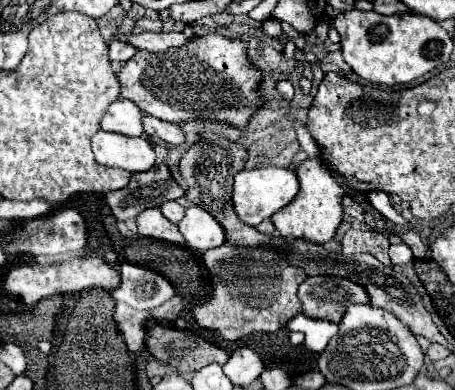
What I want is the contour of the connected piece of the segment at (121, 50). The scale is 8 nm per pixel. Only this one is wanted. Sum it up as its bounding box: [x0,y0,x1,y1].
[108,40,136,62]

